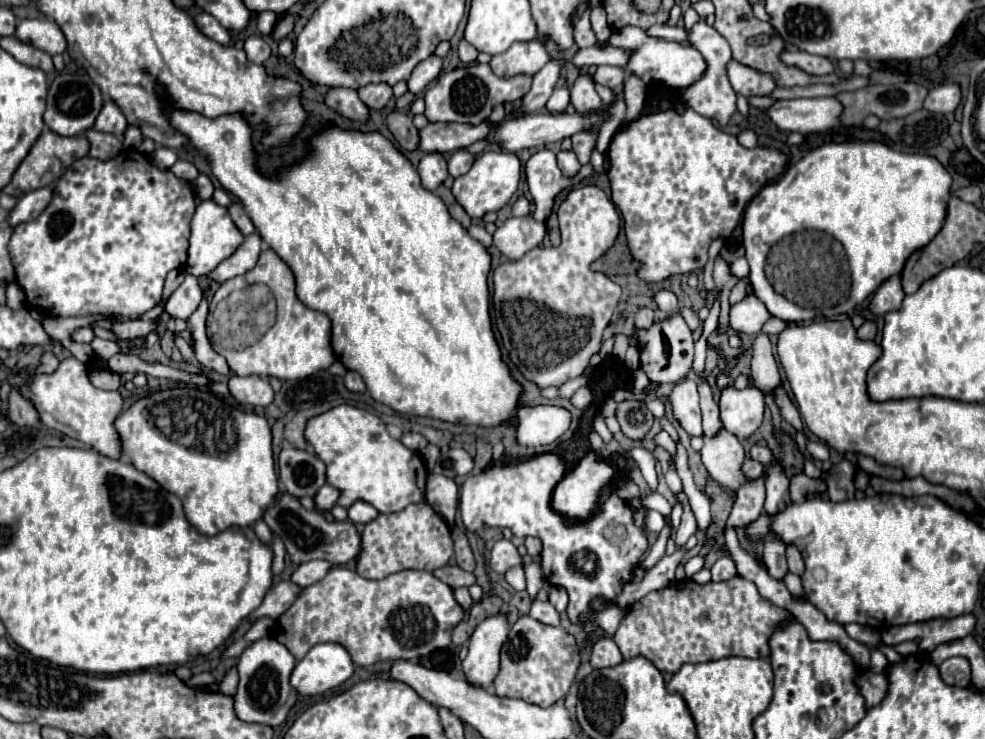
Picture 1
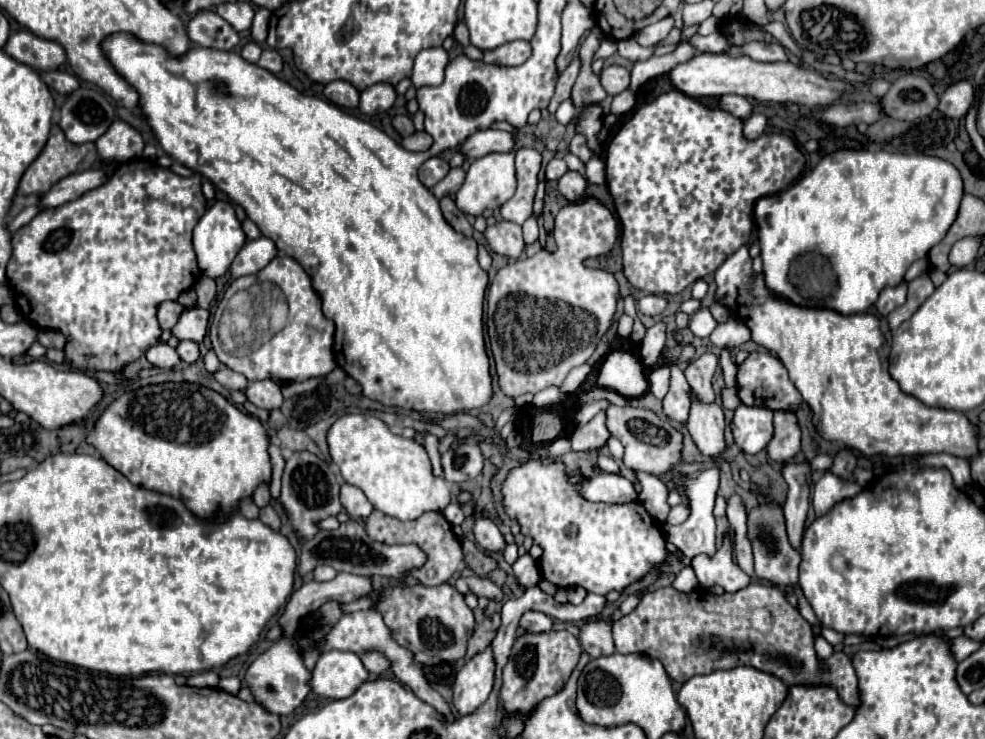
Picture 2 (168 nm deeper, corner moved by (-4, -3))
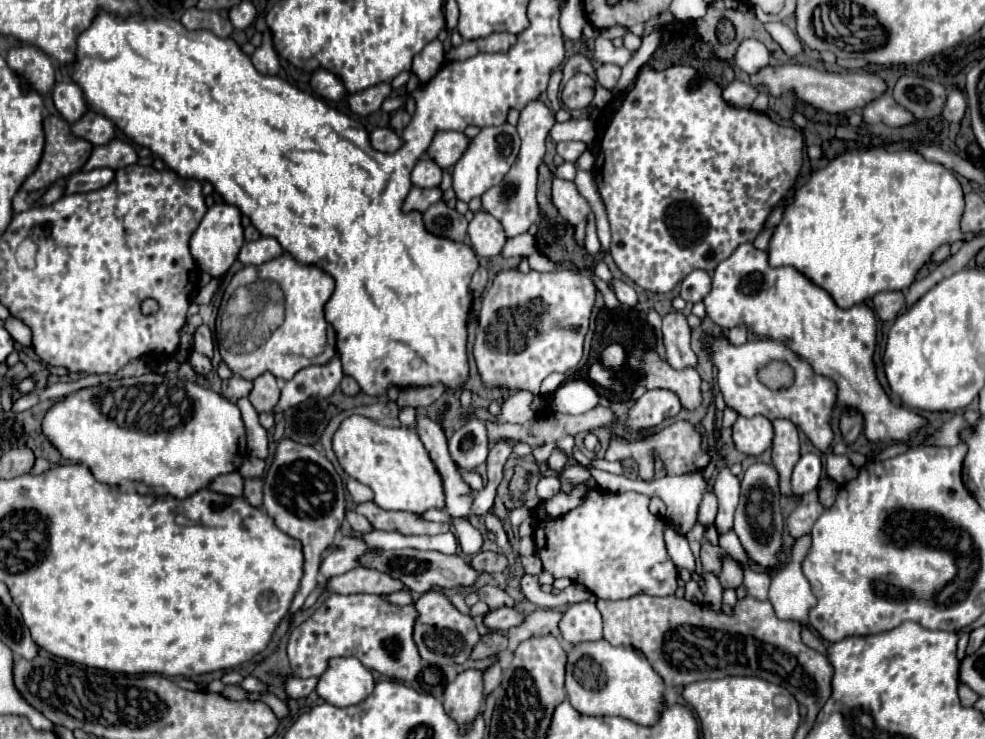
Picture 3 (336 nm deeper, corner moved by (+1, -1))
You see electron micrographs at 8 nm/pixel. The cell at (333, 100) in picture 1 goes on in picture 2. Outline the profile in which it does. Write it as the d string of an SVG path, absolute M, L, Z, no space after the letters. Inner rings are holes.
M329 82L323 90L325 98L341 108L357 108L359 106L359 92L349 86L349 82Z

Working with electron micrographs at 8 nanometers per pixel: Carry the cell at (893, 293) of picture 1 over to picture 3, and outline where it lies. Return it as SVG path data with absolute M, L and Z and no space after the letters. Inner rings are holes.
M880 292L872 298L874 310L880 316L880 320L888 322L894 320L902 308L904 308L904 294L902 292Z

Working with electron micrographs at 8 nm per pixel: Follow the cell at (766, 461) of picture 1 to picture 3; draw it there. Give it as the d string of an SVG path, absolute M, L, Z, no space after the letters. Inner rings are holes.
M804 454L792 472L792 490L796 496L806 494L818 486L822 478L822 462L818 454Z

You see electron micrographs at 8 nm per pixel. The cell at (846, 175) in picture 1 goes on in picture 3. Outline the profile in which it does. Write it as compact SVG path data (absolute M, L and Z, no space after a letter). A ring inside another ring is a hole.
M870 148L864 152L846 152L838 158L834 158L826 168L816 170L810 180L794 194L794 202L786 208L782 222L776 226L776 232L768 246L768 258L772 266L792 266L804 274L816 274L816 284L826 288L826 292L834 298L834 302L840 308L850 308L854 304L864 302L866 298L872 298L878 292L884 290L904 290L908 288L920 268L930 260L930 256L942 246L942 244L954 244L956 240L962 240L964 234L960 230L960 216L964 212L964 194L960 188L960 182L956 180L954 172L944 168L938 162L928 162L920 154L912 150L884 150L884 148Z

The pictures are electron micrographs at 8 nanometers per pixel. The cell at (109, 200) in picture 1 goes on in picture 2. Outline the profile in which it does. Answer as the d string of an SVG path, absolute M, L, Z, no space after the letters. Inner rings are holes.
M141 160L141 162L121 164L103 186L97 186L97 188L85 192L77 200L67 202L67 204L57 206L57 208L41 210L27 226L17 230L17 234L11 240L13 252L11 252L11 260L7 264L7 278L9 278L11 286L15 288L15 302L19 306L19 312L23 314L23 318L27 322L33 322L35 326L39 326L43 330L59 330L59 332L67 334L69 344L65 346L65 352L67 352L67 358L71 360L71 364L75 368L107 370L107 372L121 370L129 362L143 356L149 346L155 346L159 342L161 328L157 324L157 306L165 300L177 300L177 296L183 290L191 288L197 282L197 278L201 276L201 272L197 268L195 254L193 254L191 232L193 232L195 224L201 220L201 214L205 214L205 202L207 200L201 192L201 178L197 174L191 178L183 178L183 176L177 176L175 172L171 172L167 168L159 168L147 160Z

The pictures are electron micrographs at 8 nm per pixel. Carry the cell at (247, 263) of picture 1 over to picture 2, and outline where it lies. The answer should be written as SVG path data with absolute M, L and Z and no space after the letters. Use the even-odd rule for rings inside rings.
M265 236L249 240L233 260L231 276L241 278L247 274L257 274L261 268L269 264L269 258L273 258L275 254L277 254L277 246L273 240Z

